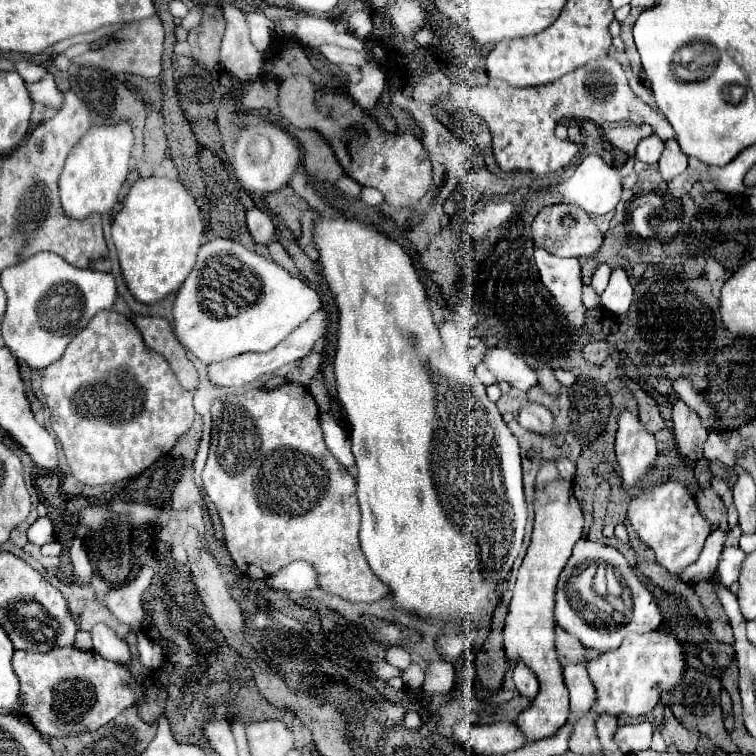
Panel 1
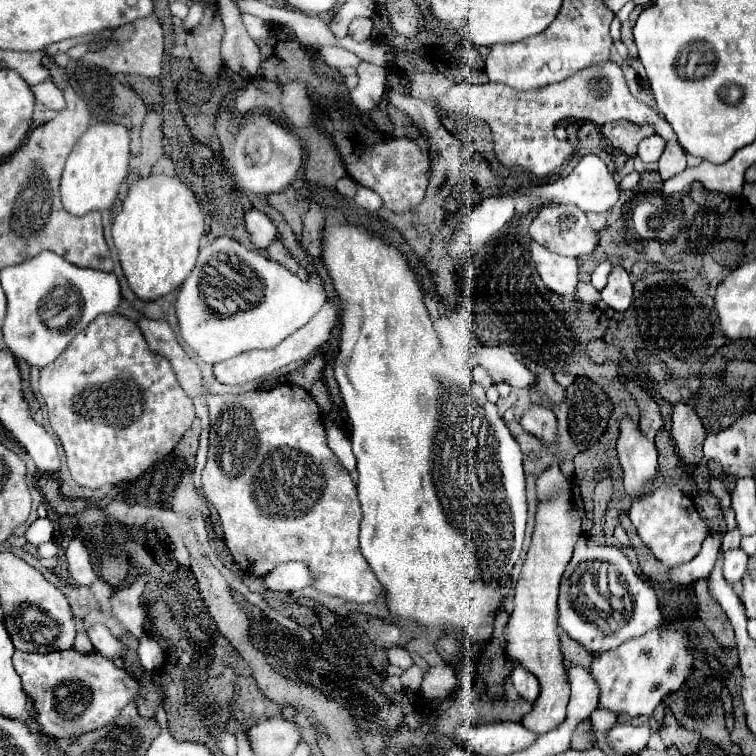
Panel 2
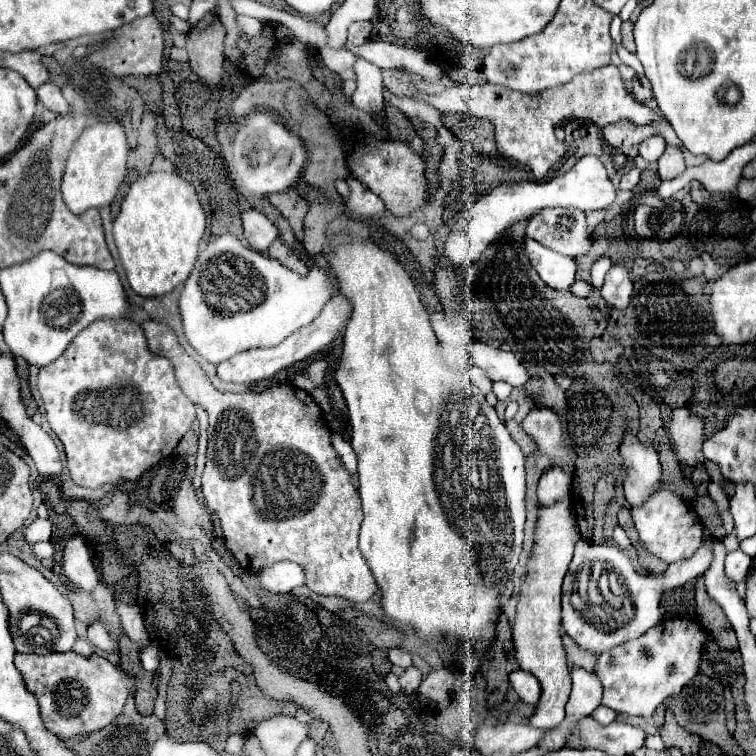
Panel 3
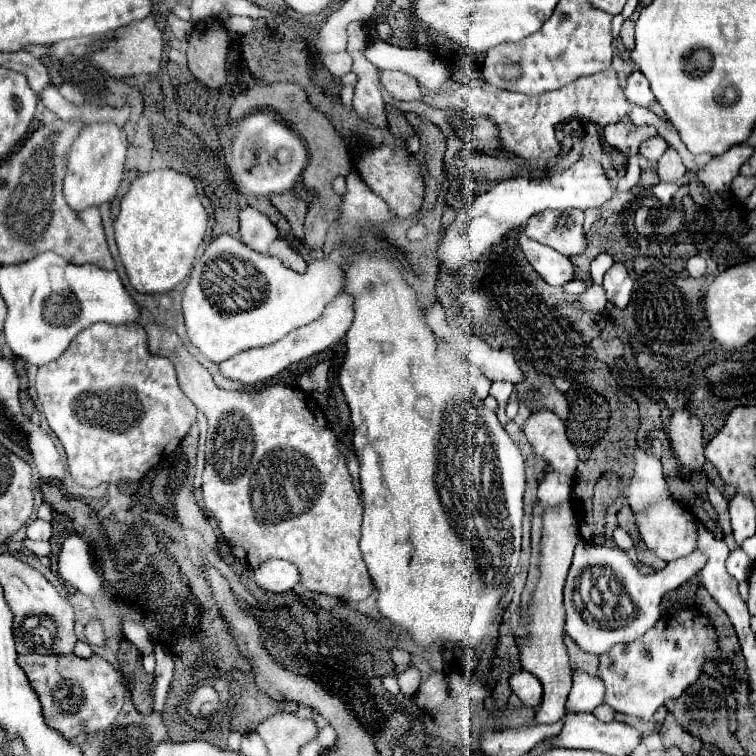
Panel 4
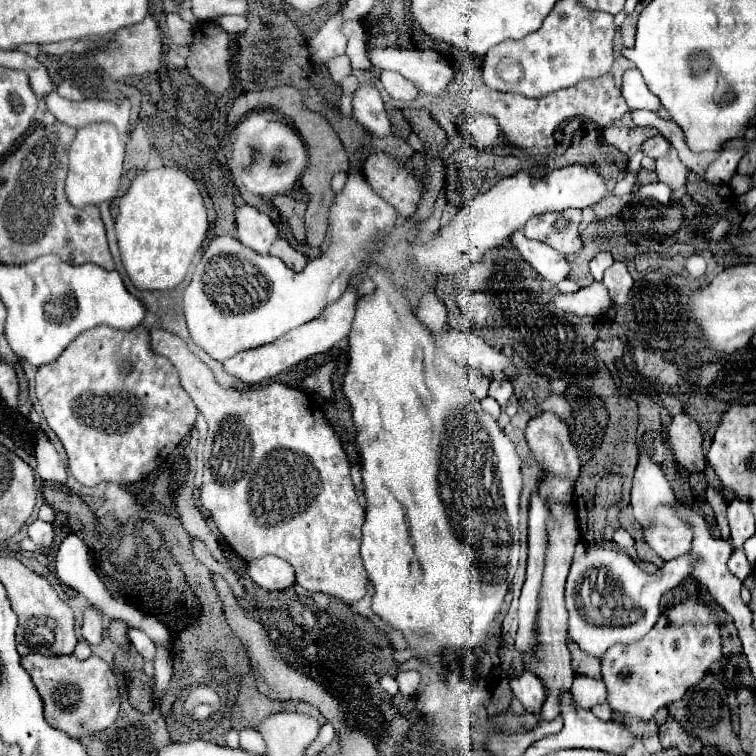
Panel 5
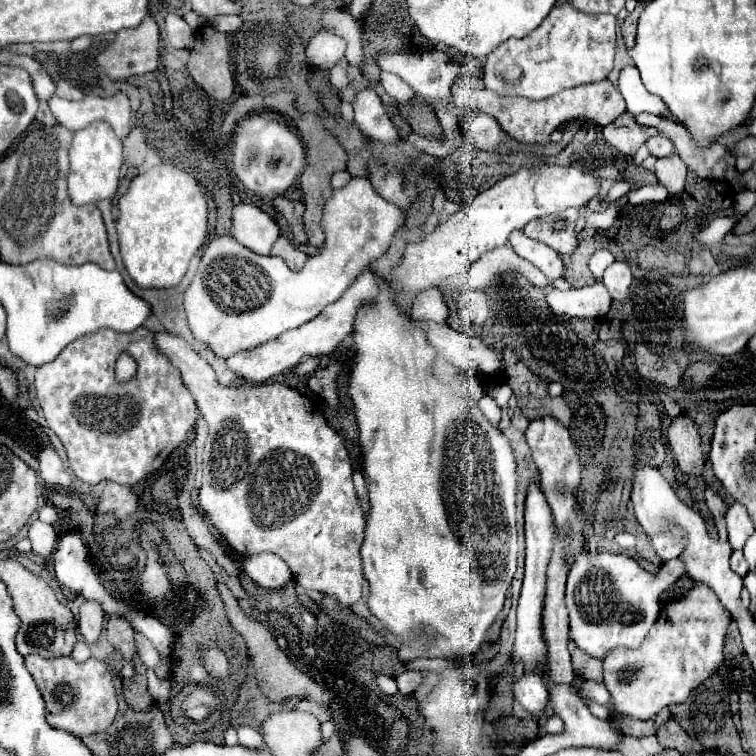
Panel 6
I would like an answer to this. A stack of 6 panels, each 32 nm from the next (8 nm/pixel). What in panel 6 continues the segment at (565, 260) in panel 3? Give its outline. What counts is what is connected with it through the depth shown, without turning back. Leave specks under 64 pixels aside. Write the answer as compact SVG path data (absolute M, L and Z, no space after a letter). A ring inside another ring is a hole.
M522 230L512 232L510 236L510 244L514 248L514 252L526 260L530 260L534 266L538 266L548 278L550 274L562 274L564 272L564 264L562 258L550 250L546 244L528 238Z

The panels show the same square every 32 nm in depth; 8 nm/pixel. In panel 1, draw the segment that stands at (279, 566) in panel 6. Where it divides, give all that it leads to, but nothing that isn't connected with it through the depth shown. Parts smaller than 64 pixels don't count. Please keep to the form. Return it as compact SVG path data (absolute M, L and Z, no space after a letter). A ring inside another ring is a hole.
M292 562L280 568L280 572L274 572L272 576L266 578L266 584L272 590L282 590L282 592L302 592L318 588L316 572L308 562Z

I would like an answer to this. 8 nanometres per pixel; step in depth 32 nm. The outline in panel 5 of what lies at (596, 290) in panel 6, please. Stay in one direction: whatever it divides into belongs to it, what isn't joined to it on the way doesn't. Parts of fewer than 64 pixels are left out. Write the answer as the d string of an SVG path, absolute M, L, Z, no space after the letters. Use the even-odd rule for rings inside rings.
M594 282L578 292L556 292L552 294L552 304L562 312L572 312L576 316L602 316L608 312L612 300L602 282Z

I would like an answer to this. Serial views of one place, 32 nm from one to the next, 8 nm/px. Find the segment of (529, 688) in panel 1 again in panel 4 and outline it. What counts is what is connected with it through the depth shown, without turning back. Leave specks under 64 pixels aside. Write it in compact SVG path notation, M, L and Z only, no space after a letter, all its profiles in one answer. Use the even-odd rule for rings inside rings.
M522 670L518 674L512 674L510 676L510 688L522 700L524 706L534 708L534 710L540 708L538 704L540 704L544 692L542 692L542 684L540 684L540 680L536 676L532 676L526 670Z

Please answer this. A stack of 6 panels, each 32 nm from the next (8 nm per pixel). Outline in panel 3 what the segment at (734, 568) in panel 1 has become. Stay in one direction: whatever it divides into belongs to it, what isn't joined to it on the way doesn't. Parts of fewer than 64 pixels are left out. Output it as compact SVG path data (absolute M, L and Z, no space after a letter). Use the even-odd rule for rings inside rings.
M740 548L734 552L728 552L726 556L726 574L734 580L734 582L744 582L744 576L748 574L752 558L748 554L744 554Z

